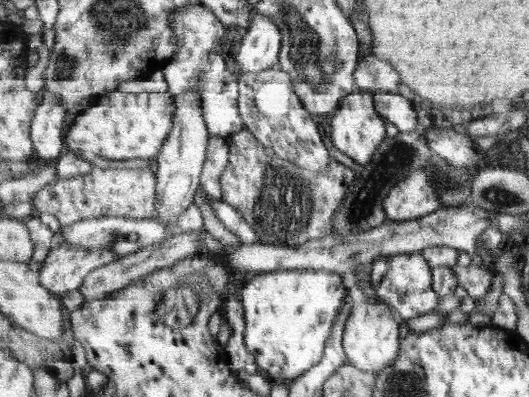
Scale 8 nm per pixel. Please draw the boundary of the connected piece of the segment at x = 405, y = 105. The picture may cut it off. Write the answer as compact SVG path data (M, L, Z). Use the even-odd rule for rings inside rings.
M383 91L373 93L376 109L386 122L392 123L399 132L408 133L419 128L417 126L417 112L409 98L399 93L391 94Z

